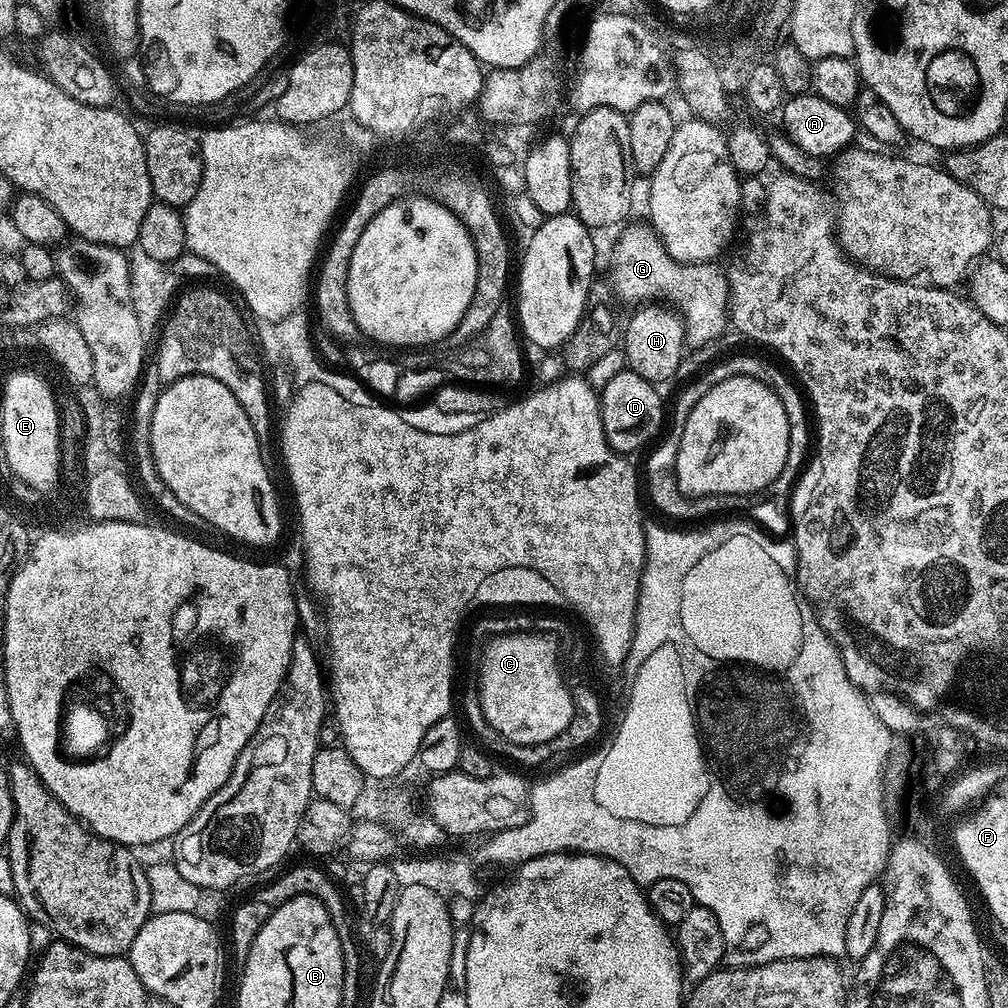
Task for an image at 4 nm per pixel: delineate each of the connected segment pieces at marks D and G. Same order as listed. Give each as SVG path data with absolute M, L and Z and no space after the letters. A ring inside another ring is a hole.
M631 370L622 371L606 383L604 389L598 392L600 398L600 417L608 444L618 453L633 454L643 444L651 445L656 431L666 424L666 408L663 408L664 400L655 383L642 378L637 372Z
M651 227L628 228L619 233L617 265L610 271L610 278L621 301L671 302L684 321L684 339L687 347L700 348L716 340L729 323L728 277L715 267L715 263L682 264L665 250L663 242ZM668 300L673 300L668 301Z

